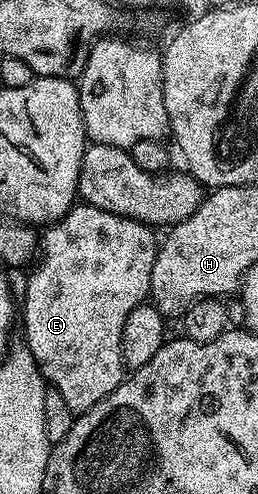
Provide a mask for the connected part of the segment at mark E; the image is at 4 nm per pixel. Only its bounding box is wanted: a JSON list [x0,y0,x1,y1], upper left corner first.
[21,202,159,414]

